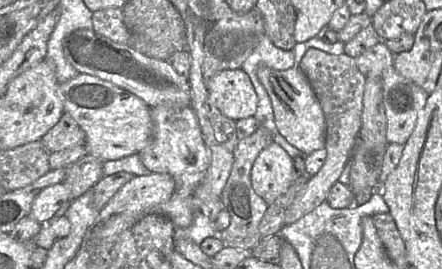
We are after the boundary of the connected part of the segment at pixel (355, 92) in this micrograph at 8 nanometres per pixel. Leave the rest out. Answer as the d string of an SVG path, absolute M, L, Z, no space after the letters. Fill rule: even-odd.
M309 48L302 57L299 68L307 77L321 105L326 122L326 160L319 171L308 176L284 216L284 225L291 224L325 202L330 188L336 183L349 161L358 141L362 125L363 96L366 76L359 70L355 58L343 54L331 54L317 48Z

